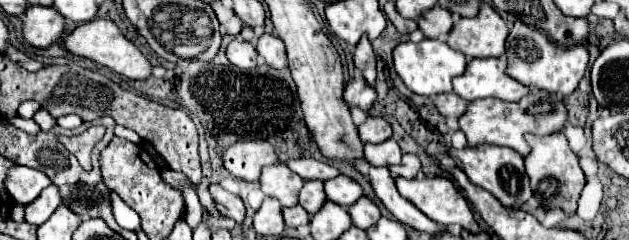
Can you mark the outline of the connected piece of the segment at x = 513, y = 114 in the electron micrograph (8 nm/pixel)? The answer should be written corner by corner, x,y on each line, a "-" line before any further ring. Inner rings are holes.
535,91
533,95
527,95
515,103
497,101
497,99
477,99
469,103
465,115
459,119
459,127
467,135
469,145
475,147
475,145
491,143
491,145
511,147
523,157
529,153
525,133
551,135
561,131
565,123
567,123
567,107
563,99
557,99
555,93
545,93
545,91

